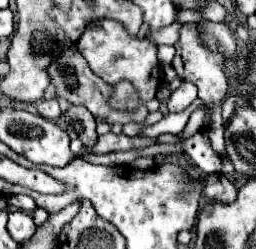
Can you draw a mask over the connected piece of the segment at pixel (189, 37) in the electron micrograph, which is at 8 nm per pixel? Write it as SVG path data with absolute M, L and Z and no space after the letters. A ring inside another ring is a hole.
M184 24L180 28L180 38L174 44L176 48L176 56L172 60L174 70L178 72L178 76L182 80L188 80L192 84L196 84L198 88L198 98L204 102L204 108L210 112L210 124L208 124L208 134L210 134L210 142L212 148L220 154L224 150L224 126L222 126L222 102L228 94L228 80L223 70L224 57L219 52L210 52L206 50L200 40L196 38L196 26L194 24Z

